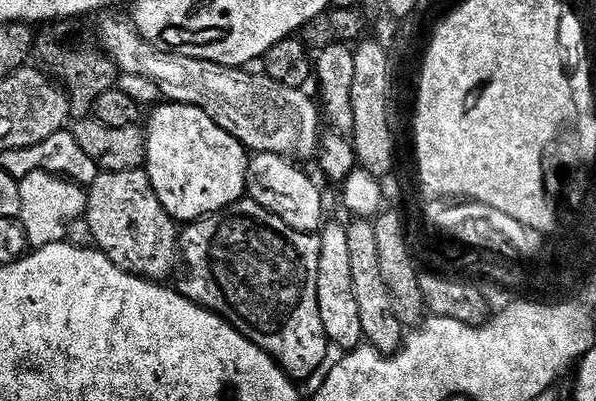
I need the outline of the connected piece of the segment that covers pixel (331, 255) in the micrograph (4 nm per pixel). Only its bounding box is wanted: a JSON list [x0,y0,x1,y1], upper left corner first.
[319,222,365,353]

